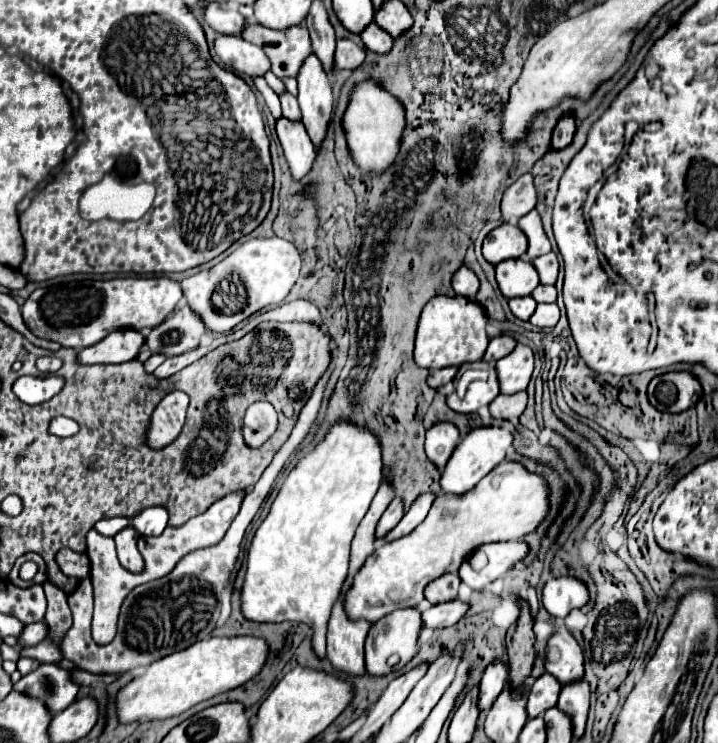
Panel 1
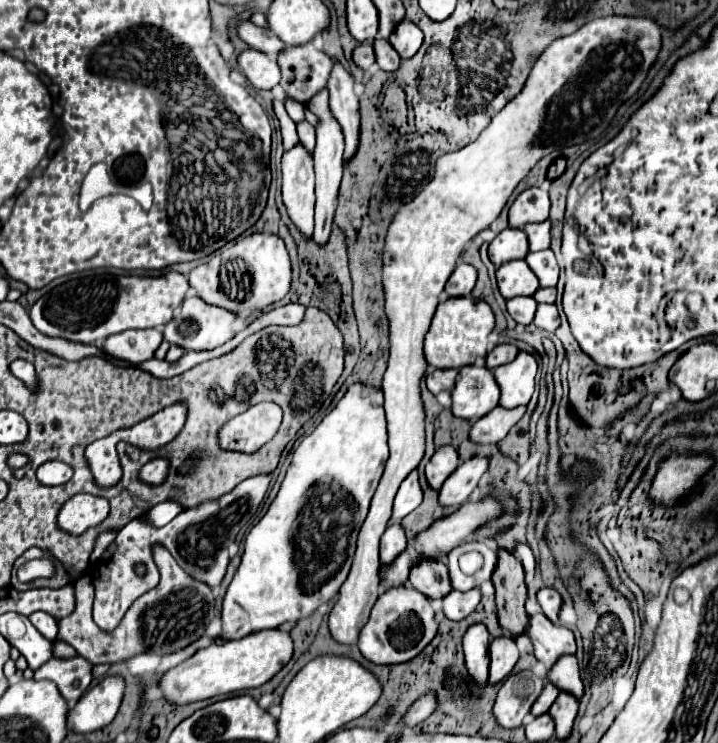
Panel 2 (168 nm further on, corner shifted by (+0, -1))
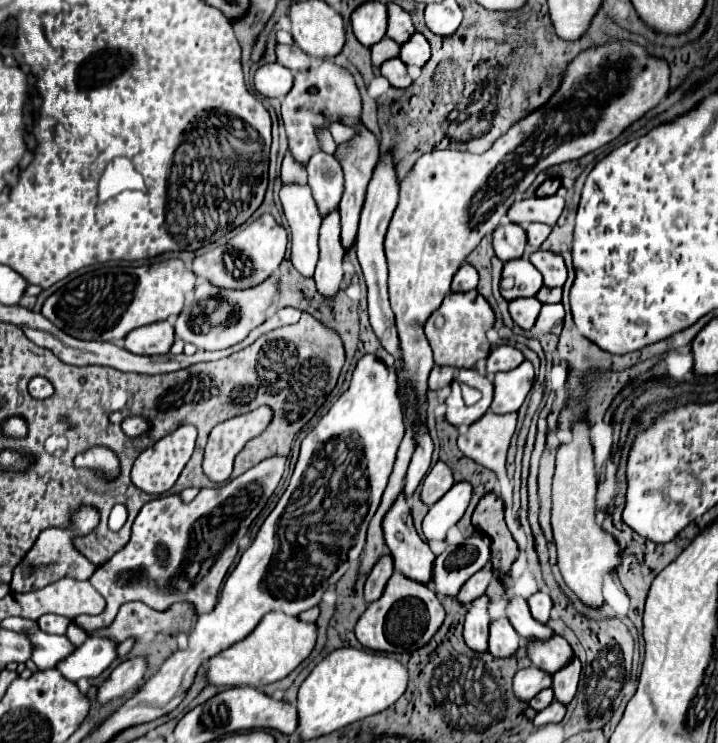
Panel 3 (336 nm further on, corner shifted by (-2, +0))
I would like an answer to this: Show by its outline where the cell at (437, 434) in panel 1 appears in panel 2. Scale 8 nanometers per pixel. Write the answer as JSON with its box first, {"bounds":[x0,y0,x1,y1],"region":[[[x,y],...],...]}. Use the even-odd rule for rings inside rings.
{"bounds":[425,445,459,489],"region":[[[445,445],[441,449],[435,451],[435,455],[431,457],[431,461],[425,467],[425,475],[427,475],[427,483],[433,489],[441,489],[441,485],[445,483],[445,479],[457,469],[459,457],[457,451],[451,445]]]}

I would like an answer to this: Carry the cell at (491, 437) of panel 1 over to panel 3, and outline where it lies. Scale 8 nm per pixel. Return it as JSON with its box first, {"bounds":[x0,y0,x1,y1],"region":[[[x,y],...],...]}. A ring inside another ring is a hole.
{"bounds":[423,482,473,540],"region":[[[457,482],[449,488],[449,492],[435,502],[425,520],[423,520],[423,534],[427,540],[445,540],[447,530],[459,522],[465,514],[469,500],[473,494],[473,486],[469,482]]]}

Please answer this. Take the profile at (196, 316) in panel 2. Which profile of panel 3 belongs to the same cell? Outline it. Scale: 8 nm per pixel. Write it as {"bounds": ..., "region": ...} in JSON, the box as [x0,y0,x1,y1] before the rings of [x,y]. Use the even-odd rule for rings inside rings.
{"bounds":[175,276,275,350],"region":[[[275,276],[259,284],[257,288],[249,288],[243,292],[225,292],[211,284],[199,284],[193,292],[193,298],[185,304],[181,310],[177,322],[175,322],[175,336],[183,342],[191,342],[201,350],[223,350],[229,348],[255,328],[255,306],[257,306],[257,326],[265,320],[265,310],[271,304],[271,296],[275,296]],[[233,298],[233,302],[231,302]]]}

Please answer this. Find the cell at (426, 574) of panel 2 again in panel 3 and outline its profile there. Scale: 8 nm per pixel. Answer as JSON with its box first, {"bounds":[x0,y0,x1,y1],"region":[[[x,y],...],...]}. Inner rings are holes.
{"bounds":[383,494,435,584],"region":[[[403,494],[399,500],[395,500],[391,512],[387,512],[383,518],[383,532],[395,560],[395,570],[401,570],[401,574],[415,582],[429,584],[433,580],[435,554],[431,552],[429,544],[415,532],[409,504]]]}

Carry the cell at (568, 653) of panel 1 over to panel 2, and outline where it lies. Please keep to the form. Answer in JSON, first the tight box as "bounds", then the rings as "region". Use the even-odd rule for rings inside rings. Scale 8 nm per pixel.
{"bounds":[527,611,575,669],"region":[[[541,611],[529,615],[529,629],[527,637],[533,643],[533,653],[537,661],[541,661],[547,669],[561,657],[561,655],[575,655],[575,637],[567,627],[553,625]]]}

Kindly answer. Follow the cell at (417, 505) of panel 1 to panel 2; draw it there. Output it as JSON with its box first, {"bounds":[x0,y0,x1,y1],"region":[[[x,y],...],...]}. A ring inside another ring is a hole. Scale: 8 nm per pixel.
{"bounds":[381,525,407,567],"region":[[[401,525],[387,527],[387,531],[381,537],[381,567],[391,565],[393,559],[397,559],[397,555],[405,551],[405,545],[407,545],[407,539],[405,539],[403,527]]]}

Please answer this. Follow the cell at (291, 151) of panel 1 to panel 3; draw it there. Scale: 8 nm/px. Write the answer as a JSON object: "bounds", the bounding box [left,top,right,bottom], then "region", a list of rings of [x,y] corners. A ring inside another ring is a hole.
{"bounds":[279,184,321,276],"region":[[[283,184],[279,192],[285,218],[291,226],[291,262],[303,276],[313,276],[317,265],[317,232],[321,214],[309,184]]]}

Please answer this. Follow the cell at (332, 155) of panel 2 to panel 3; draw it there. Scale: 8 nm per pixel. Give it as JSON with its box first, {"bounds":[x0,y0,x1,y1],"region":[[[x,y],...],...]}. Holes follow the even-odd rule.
{"bounds":[313,208,345,298],"region":[[[335,208],[329,214],[325,214],[319,228],[319,262],[313,278],[317,282],[319,292],[329,298],[337,294],[343,280],[341,260],[345,250],[339,240],[339,224],[339,208]]]}

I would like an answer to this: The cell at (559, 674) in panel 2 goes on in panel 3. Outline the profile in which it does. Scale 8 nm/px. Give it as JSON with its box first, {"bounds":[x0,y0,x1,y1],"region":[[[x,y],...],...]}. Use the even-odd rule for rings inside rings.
{"bounds":[529,636,575,674],"region":[[[553,636],[551,640],[547,640],[543,644],[531,642],[529,644],[529,658],[543,672],[555,674],[557,670],[565,668],[575,658],[575,652],[565,638]]]}

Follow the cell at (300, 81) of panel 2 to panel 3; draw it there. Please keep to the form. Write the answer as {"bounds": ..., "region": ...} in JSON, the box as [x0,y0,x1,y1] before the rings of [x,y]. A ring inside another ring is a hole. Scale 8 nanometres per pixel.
{"bounds":[281,58,361,164],"region":[[[327,58],[319,60],[319,64],[311,66],[307,72],[295,72],[293,88],[281,102],[281,118],[287,130],[289,148],[293,156],[303,164],[307,164],[311,152],[321,148],[315,136],[315,126],[327,128],[331,122],[343,122],[347,126],[353,126],[359,120],[359,116],[361,116],[361,98],[353,76],[349,74],[349,70],[337,66]]]}

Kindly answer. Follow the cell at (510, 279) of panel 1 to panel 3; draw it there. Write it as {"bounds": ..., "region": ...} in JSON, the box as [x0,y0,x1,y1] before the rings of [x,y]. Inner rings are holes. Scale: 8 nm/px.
{"bounds":[501,256,543,300],"region":[[[527,256],[509,260],[503,266],[503,278],[513,278],[515,284],[509,290],[501,290],[505,300],[515,300],[521,296],[535,296],[537,290],[543,286],[543,278],[539,276],[539,270],[529,262]]]}

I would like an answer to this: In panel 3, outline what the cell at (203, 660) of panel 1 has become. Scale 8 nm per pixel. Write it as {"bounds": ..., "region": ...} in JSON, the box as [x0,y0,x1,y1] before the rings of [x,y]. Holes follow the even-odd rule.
{"bounds":[205,612,317,688],"region":[[[271,612],[263,618],[263,622],[259,622],[259,626],[245,640],[229,646],[227,650],[215,654],[205,662],[207,664],[205,680],[211,686],[223,686],[223,688],[267,686],[293,672],[311,654],[315,638],[317,638],[315,624],[301,622],[299,618],[287,614]]]}

